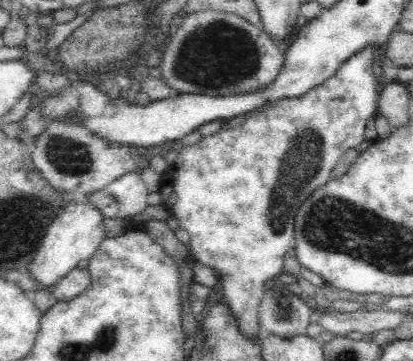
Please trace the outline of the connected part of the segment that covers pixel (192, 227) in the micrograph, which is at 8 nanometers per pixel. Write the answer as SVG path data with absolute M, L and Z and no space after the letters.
M376 45L365 47L349 57L337 67L333 77L305 95L277 100L271 107L251 115L239 126L220 129L213 135L200 138L194 145L177 146L183 149L179 149L179 157L162 176L159 190L163 193L163 204L179 221L180 227L188 231L188 247L197 263L217 271L220 276L217 293L237 320L239 330L249 340L263 335L258 320L266 291L263 287L267 279L282 273L285 254L295 247L293 219L299 205L317 187L330 181L330 173L345 151L366 144L363 135L365 122L369 117L375 117L380 90L373 75Z

